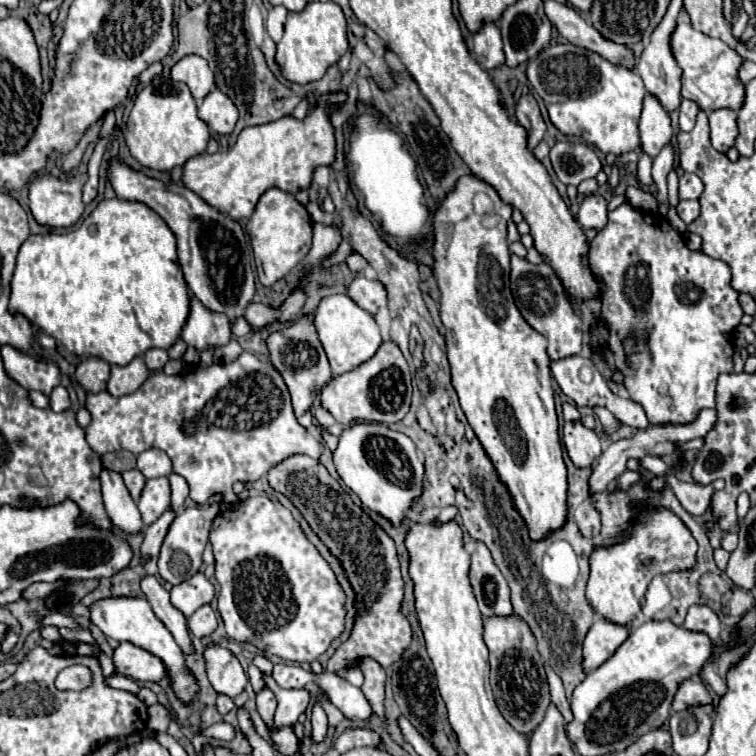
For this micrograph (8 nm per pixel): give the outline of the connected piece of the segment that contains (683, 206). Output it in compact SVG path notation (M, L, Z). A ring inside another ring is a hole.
M681 200L679 206L677 206L677 212L679 212L679 216L681 216L681 220L685 224L691 224L699 216L699 212L701 212L699 200Z

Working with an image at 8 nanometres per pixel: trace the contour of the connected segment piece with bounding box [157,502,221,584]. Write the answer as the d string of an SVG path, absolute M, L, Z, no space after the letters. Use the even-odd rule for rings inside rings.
M213 502L209 506L201 506L201 508L187 508L183 512L177 514L177 518L173 520L165 542L161 546L161 554L157 560L159 566L159 576L169 582L169 584L181 584L183 580L189 580L195 572L199 572L201 568L201 556L203 550L207 546L207 536L209 536L209 528L213 518L219 514L219 502Z

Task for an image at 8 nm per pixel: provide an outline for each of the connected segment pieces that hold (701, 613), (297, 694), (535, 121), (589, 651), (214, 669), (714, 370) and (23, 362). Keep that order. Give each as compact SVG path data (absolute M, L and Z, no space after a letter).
M697 604L697 606L689 608L683 628L693 630L693 632L705 632L707 636L711 636L713 642L717 642L719 634L721 634L721 620L711 608Z
M263 676L263 680L277 696L277 710L273 716L273 726L275 728L293 726L297 722L297 718L309 706L309 694L303 688L301 690L283 690L275 684L275 680L271 676Z
M523 94L519 98L515 106L515 118L527 130L527 146L529 150L533 150L543 140L545 134L545 122L533 94Z
M595 616L595 624L591 626L585 642L583 642L583 668L591 672L599 668L605 660L609 660L615 650L627 640L633 624L611 624L603 620L603 616Z
M211 644L205 650L205 662L207 662L209 682L219 694L237 698L245 690L249 680L243 672L239 660L233 656L233 652Z
M621 204L613 212L609 212L609 222L607 226L589 242L589 268L593 276L601 284L601 316L603 322L609 330L607 346L611 350L611 362L615 370L623 374L623 388L629 392L629 398L637 404L643 406L649 424L689 424L695 420L695 416L703 408L713 408L715 406L715 386L717 386L717 376L721 372L733 372L733 330L741 322L743 310L737 302L737 292L731 288L731 272L729 266L723 260L715 260L703 252L693 252L687 248L683 242L683 236L671 228L671 224L653 214L643 214L641 210L635 210L629 204Z
M11 346L1 348L5 370L27 390L39 390L51 394L59 386L59 368L53 362L41 362L35 356L23 354Z

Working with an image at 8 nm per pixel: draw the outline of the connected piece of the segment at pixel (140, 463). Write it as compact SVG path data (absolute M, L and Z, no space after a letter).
M145 450L137 456L137 468L143 472L145 478L159 478L169 476L173 472L171 458L163 450Z

